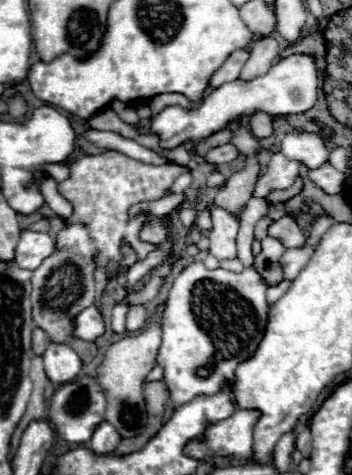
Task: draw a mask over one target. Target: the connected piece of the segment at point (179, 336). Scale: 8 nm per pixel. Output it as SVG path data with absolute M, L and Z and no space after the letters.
M193 262L183 268L183 272L173 280L163 314L163 344L159 348L157 364L165 370L163 380L175 406L191 402L201 394L211 396L219 392L219 388L227 382L233 382L233 370L237 364L251 358L263 338L269 312L265 290L267 286L263 286L263 278L259 278L259 272L253 266L245 268L241 274L235 274L223 268L209 270L203 262Z

